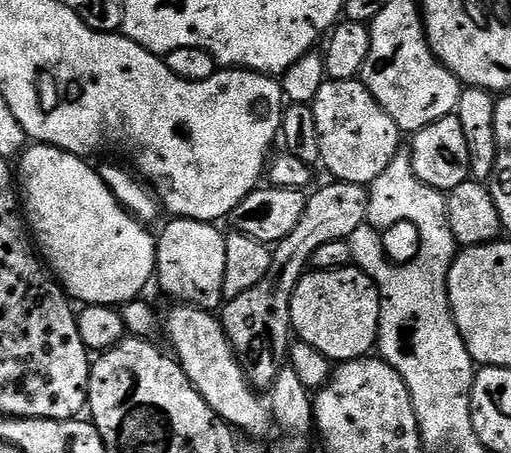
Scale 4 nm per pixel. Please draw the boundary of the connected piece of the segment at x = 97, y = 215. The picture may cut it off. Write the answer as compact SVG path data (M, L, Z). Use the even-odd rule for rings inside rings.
M31 145L24 150L23 154L18 156L19 171L17 167L17 183L21 188L21 203L25 208L25 223L29 228L30 238L41 256L42 262L49 268L52 276L57 280L60 287L72 300L80 304L90 305L96 303L102 307L115 307L130 303L131 300L138 300L143 295L142 291L146 289L147 282L152 282L155 273L155 245L157 242L154 234L150 235L148 228L140 223L135 216L130 215L125 208L115 199L114 193L105 185L105 181L99 175L98 170L93 166L90 167L86 158L74 155L68 151L62 151L56 147L46 145Z

